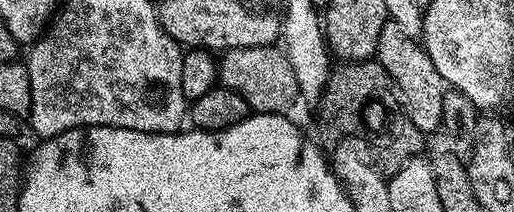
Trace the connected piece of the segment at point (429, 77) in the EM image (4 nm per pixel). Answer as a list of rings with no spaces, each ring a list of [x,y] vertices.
[[[392,21],[383,25],[383,33],[379,33],[379,45],[377,46],[376,62],[387,69],[387,73],[393,79],[393,85],[405,104],[405,112],[411,117],[415,129],[423,133],[437,131],[443,117],[443,97],[447,85],[443,77],[439,77],[439,69],[431,61],[431,57],[425,52],[424,46],[418,40],[407,37],[399,25]]]

